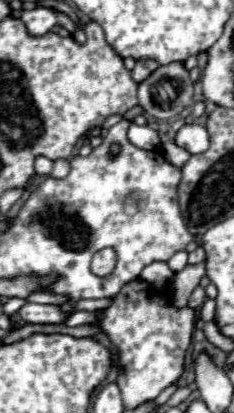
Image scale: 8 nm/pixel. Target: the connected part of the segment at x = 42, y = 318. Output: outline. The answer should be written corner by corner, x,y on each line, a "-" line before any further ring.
26,302
18,316
24,320
24,322
36,322
36,324
58,324
58,322
64,322
68,316
62,314
62,310
58,310
58,306
52,306
52,304
32,304
32,302

